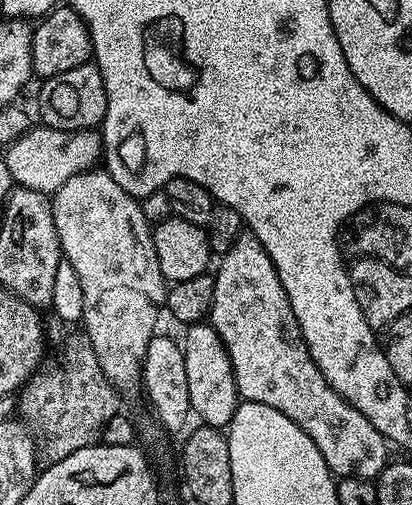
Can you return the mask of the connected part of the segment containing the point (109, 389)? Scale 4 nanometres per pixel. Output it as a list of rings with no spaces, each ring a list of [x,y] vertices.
[[[82,330],[73,332],[76,332],[73,336],[65,338],[56,360],[41,363],[18,392],[19,415],[38,433],[39,451],[48,462],[66,458],[74,454],[74,450],[101,443],[106,422],[121,411],[121,393],[102,372],[102,366],[90,346],[90,338]]]

